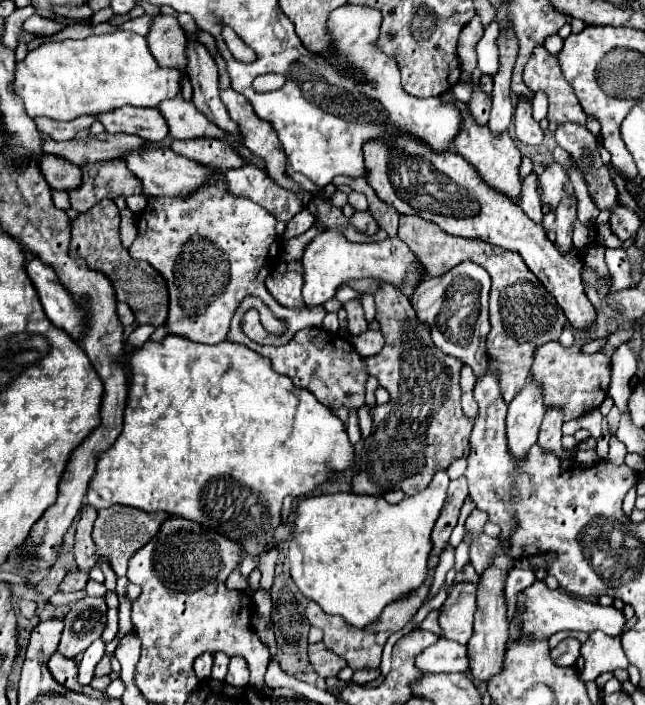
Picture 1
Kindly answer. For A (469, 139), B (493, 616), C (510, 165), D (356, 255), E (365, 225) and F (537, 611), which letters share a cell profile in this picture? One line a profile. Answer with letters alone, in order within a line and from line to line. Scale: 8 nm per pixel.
A C
B
D
E
F

